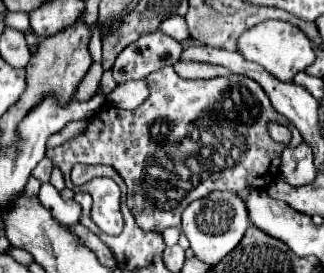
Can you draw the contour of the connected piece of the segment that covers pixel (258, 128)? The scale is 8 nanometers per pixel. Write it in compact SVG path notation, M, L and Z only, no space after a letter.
M164 67L160 71L150 73L146 79L150 87L150 97L138 109L118 111L118 107L104 105L104 111L88 121L88 129L84 135L46 151L46 157L62 171L66 187L72 190L76 186L70 176L76 163L114 167L128 187L126 203L130 207L130 213L134 215L138 227L142 227L144 231L162 233L168 227L178 227L182 211L192 201L206 197L214 189L244 193L250 187L252 189L268 187L276 177L280 155L284 151L282 143L270 139L266 131L268 121L276 121L280 125L290 127L292 147L298 147L302 143L300 131L284 115L274 111L262 87L244 75L228 75L208 81L186 81L176 75L174 67Z

